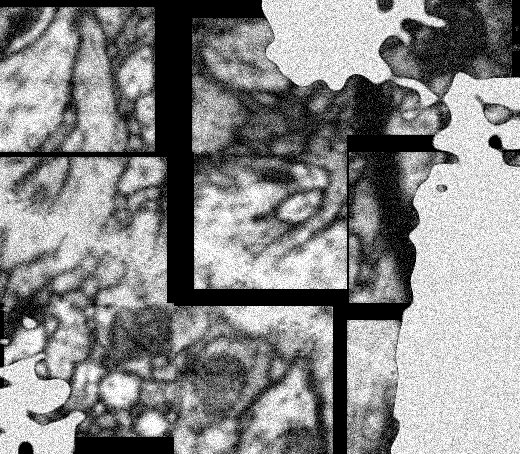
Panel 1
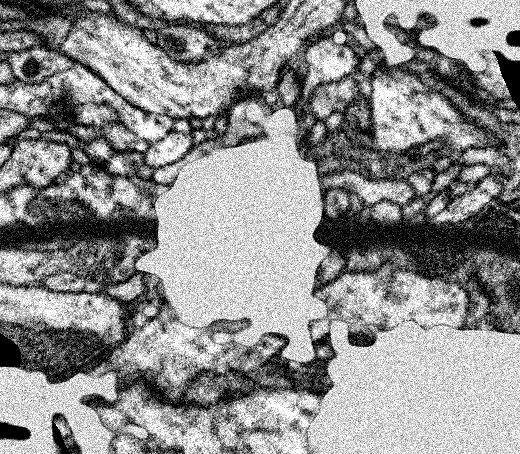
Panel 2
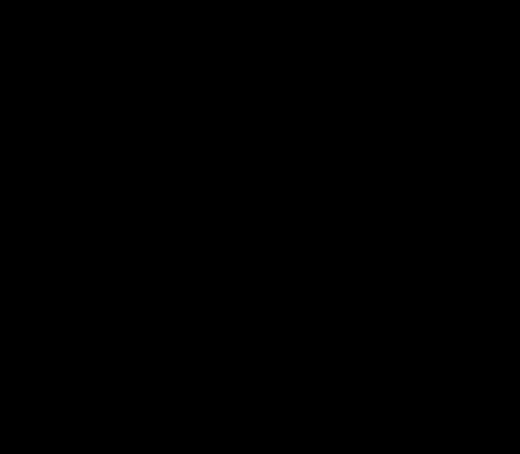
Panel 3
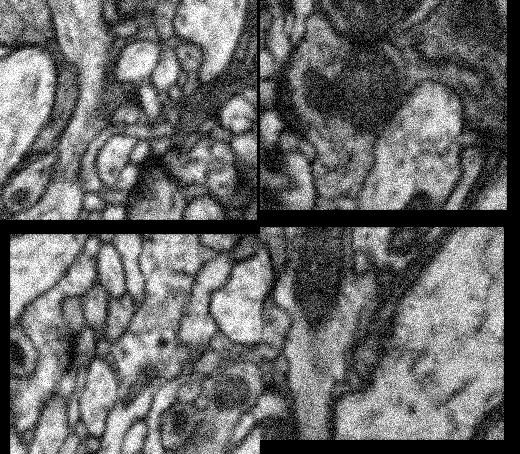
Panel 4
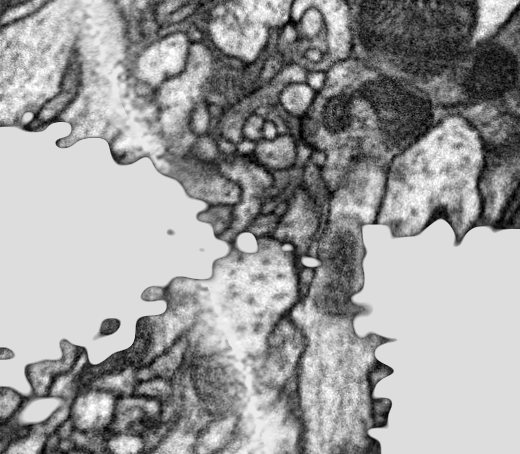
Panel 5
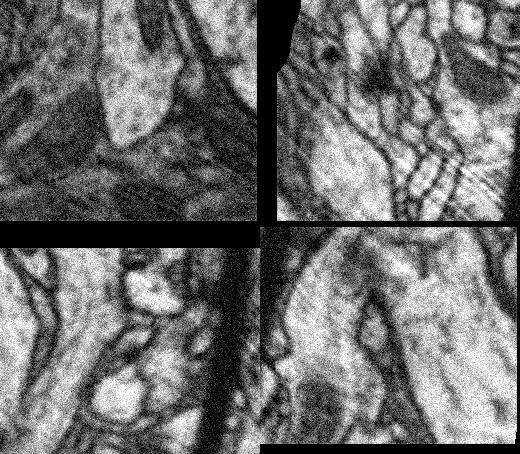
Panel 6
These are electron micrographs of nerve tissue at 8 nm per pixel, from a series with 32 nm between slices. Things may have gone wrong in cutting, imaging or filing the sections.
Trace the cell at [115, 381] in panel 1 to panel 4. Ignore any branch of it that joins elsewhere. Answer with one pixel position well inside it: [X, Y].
[132, 442]

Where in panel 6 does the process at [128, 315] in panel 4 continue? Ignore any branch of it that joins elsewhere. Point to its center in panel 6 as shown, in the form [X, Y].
[437, 139]

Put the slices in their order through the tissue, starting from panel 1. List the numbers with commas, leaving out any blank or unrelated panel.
1, 5, 6, 2, 4

